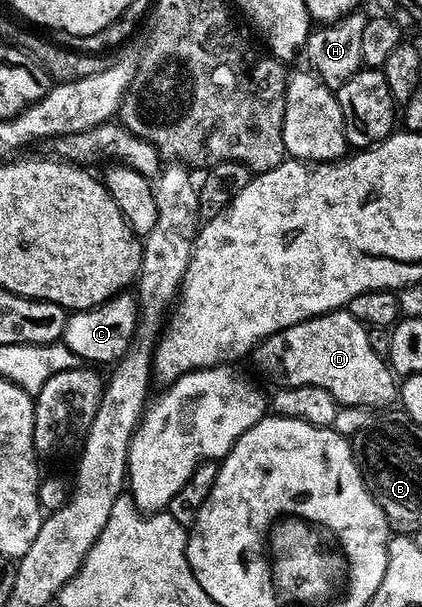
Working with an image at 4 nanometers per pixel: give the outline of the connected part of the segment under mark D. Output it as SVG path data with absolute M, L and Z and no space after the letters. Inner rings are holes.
M346 309L331 311L328 315L318 315L297 325L289 325L284 331L273 333L255 348L254 359L260 373L265 378L272 379L276 388L317 385L317 389L325 389L325 393L332 395L336 403L344 407L376 409L375 407L383 407L386 403L394 404L397 399L397 379L386 358L373 353L373 345L369 345L367 327L358 323Z

